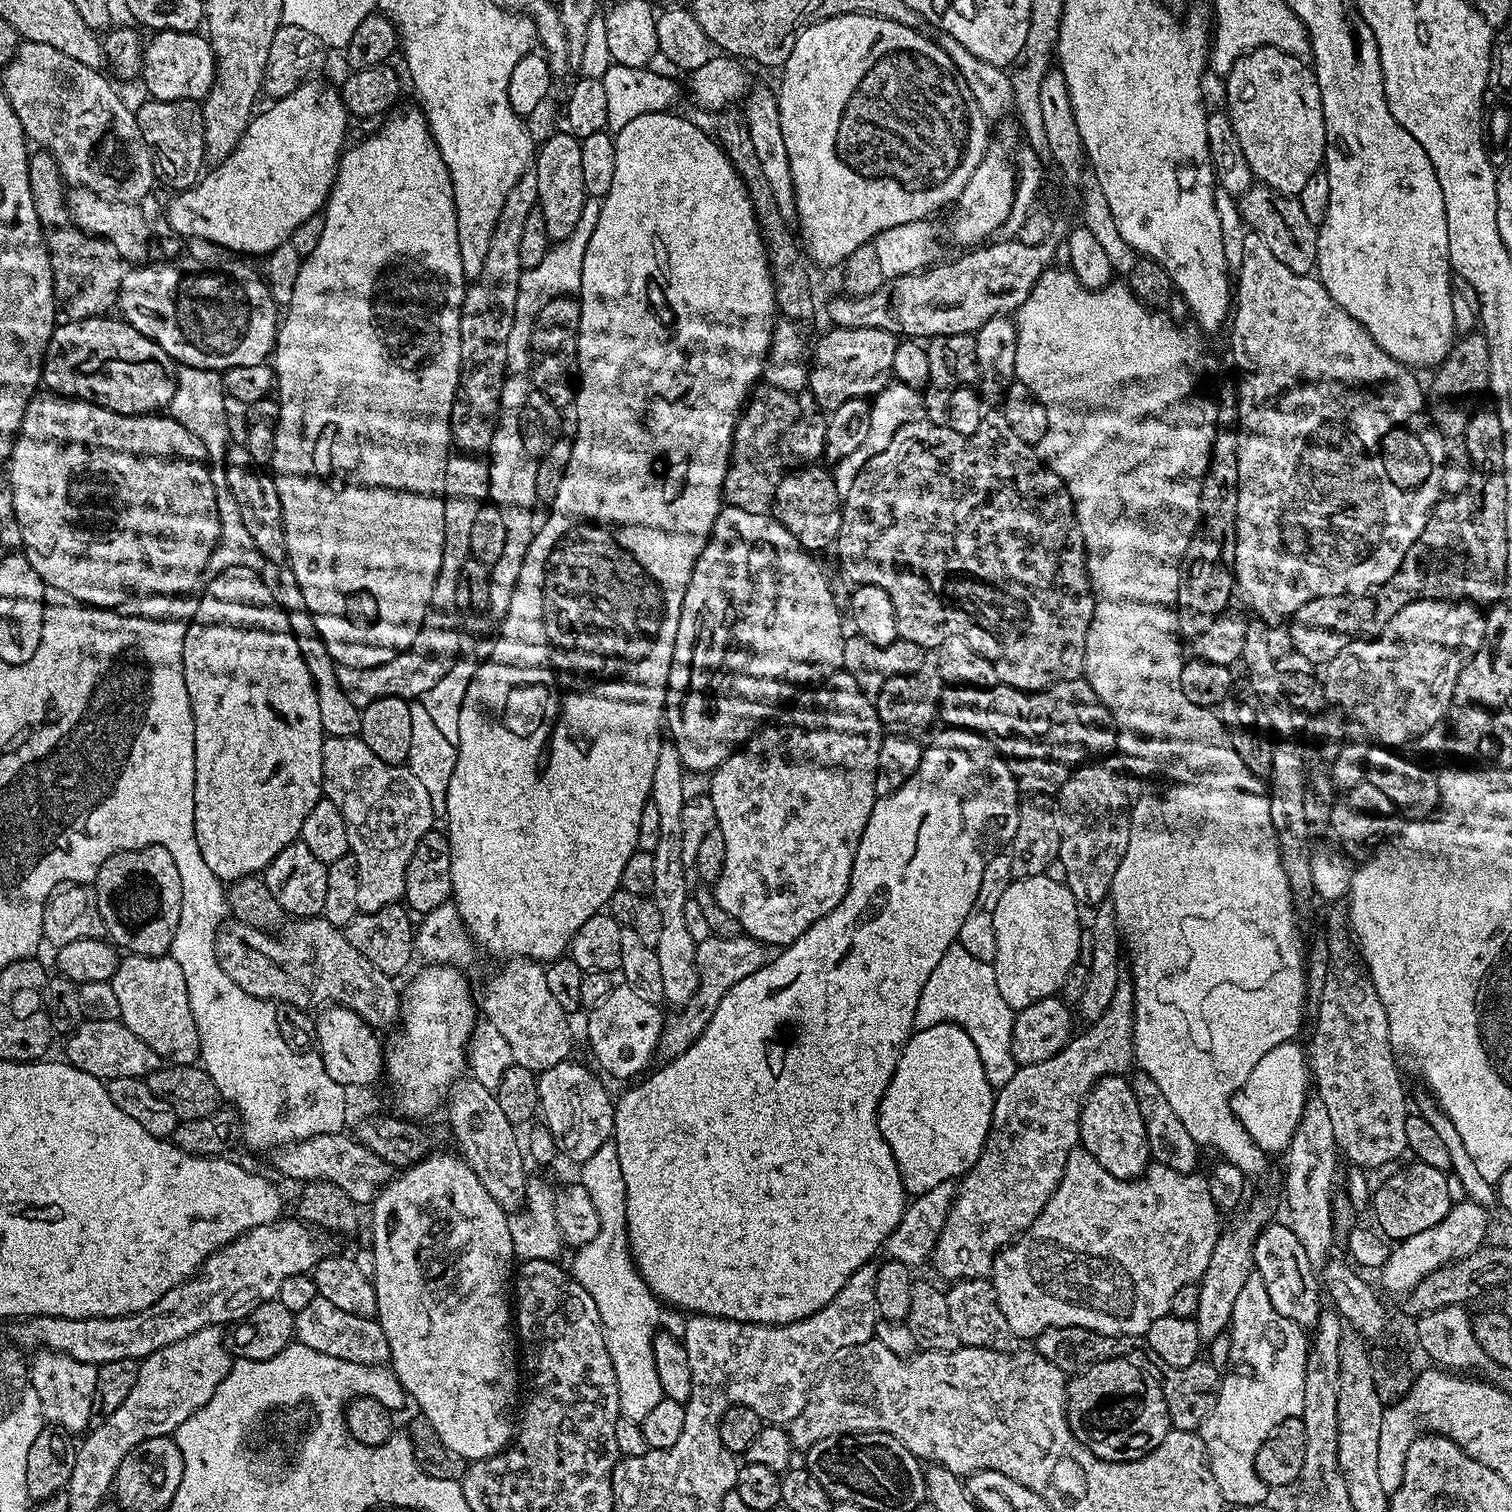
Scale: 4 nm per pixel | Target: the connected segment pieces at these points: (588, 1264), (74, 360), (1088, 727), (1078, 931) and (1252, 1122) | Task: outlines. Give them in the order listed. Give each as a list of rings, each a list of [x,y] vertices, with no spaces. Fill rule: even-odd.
[[[609,1142],[598,1146],[595,1154],[590,1154],[586,1162],[579,1165],[578,1183],[590,1194],[590,1202],[594,1202],[594,1210],[598,1210],[600,1225],[598,1234],[590,1238],[580,1248],[575,1249],[576,1257],[572,1260],[570,1275],[594,1298],[598,1306],[600,1321],[604,1327],[604,1341],[606,1350],[610,1350],[610,1362],[614,1362],[614,1378],[618,1378],[618,1402],[620,1403],[620,1414],[631,1420],[640,1421],[658,1406],[658,1402],[665,1399],[662,1390],[662,1382],[658,1378],[656,1369],[656,1355],[652,1349],[652,1338],[656,1335],[660,1324],[660,1308],[662,1301],[655,1296],[646,1286],[646,1282],[640,1276],[632,1253],[628,1250],[628,1227],[626,1226],[626,1181],[622,1178],[622,1165],[618,1163],[618,1150],[615,1143]]]
[[[105,314],[57,323],[44,355],[43,387],[49,393],[85,400],[127,416],[167,409],[174,398],[177,365],[158,342],[134,330],[127,320],[112,318]]]
[[[1059,680],[1042,692],[1023,692],[997,684],[994,688],[961,688],[948,686],[941,691],[938,701],[938,716],[950,728],[965,728],[967,732],[979,732],[985,738],[994,739],[994,747],[1008,759],[1008,768],[1016,775],[1016,787],[1024,794],[1059,793],[1060,788],[1072,777],[1075,769],[1089,758],[1103,758],[1117,751],[1116,723],[1110,710],[1094,694],[1087,680]]]
[[[1045,875],[1031,876],[1013,880],[998,906],[994,910],[994,938],[996,939],[996,957],[992,960],[994,978],[998,978],[998,990],[1002,998],[1013,1010],[1019,1010],[1038,1002],[1042,998],[1057,995],[1064,987],[1067,976],[1078,964],[1082,956],[1082,924],[1080,928],[1081,905],[1077,904],[1068,885],[1054,882]]]
[[[1288,1041],[1281,1046],[1276,1046],[1274,1049],[1267,1051],[1266,1054],[1258,1060],[1258,1064],[1254,1066],[1254,1070],[1250,1072],[1250,1077],[1247,1078],[1243,1086],[1238,1089],[1229,1100],[1229,1111],[1236,1119],[1243,1131],[1250,1134],[1252,1143],[1266,1154],[1283,1153],[1293,1134],[1297,1129],[1298,1122],[1301,1121],[1302,1110],[1305,1108],[1305,1102],[1310,1095],[1312,1086],[1312,1078],[1310,1075],[1310,1064],[1307,1053],[1303,1045],[1299,1045],[1297,1041]]]

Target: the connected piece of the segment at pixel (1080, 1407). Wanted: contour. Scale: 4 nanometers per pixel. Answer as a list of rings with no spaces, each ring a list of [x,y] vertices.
[[[1110,1358],[1109,1360],[1097,1360],[1095,1364],[1091,1364],[1089,1368],[1081,1368],[1067,1381],[1068,1385],[1068,1425],[1074,1434],[1074,1438],[1078,1438],[1078,1442],[1082,1442],[1082,1446],[1086,1446],[1086,1450],[1090,1450],[1098,1457],[1099,1460],[1109,1460],[1110,1462],[1128,1463],[1130,1460],[1141,1460],[1148,1452],[1154,1451],[1158,1445],[1166,1438],[1166,1434],[1171,1432],[1173,1427],[1170,1422],[1170,1414],[1166,1406],[1166,1398],[1164,1397],[1164,1385],[1159,1379],[1156,1380],[1144,1368],[1136,1365],[1135,1359],[1129,1358]]]

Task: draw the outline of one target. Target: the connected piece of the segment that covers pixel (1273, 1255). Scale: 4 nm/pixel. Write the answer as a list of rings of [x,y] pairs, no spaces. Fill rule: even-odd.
[[[1272,1222],[1261,1229],[1255,1242],[1253,1267],[1255,1273],[1262,1278],[1270,1302],[1273,1303],[1274,1310],[1277,1310],[1278,1314],[1290,1318],[1306,1330],[1315,1327],[1322,1311],[1318,1296],[1320,1280],[1306,1255],[1306,1250],[1303,1249],[1298,1236],[1289,1225]]]

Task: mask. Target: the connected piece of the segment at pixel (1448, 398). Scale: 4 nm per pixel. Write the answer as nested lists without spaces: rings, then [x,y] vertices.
[[[1483,333],[1462,336],[1453,343],[1447,358],[1437,367],[1436,376],[1426,394],[1433,427],[1439,429],[1442,436],[1452,440],[1463,437],[1470,411],[1476,406],[1474,400],[1488,389],[1489,368],[1489,346],[1486,345]]]

